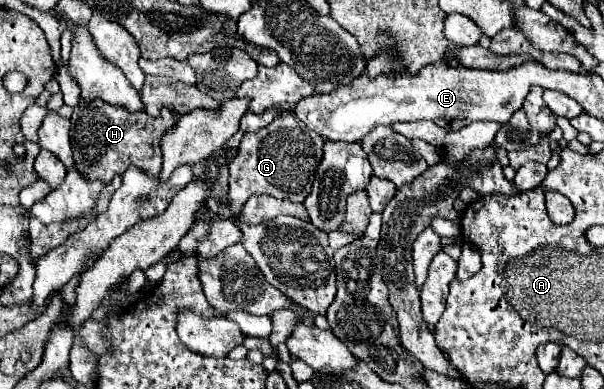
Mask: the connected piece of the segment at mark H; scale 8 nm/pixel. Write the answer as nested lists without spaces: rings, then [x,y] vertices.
[[[79,101],[79,105],[73,109],[73,129],[71,129],[71,141],[73,141],[73,157],[77,171],[85,173],[85,177],[99,179],[103,183],[109,183],[115,175],[123,175],[129,165],[135,165],[149,175],[159,175],[161,171],[161,149],[159,139],[161,135],[175,125],[175,115],[169,109],[161,111],[163,117],[155,119],[147,113],[129,113],[121,107],[113,107],[105,101]]]

